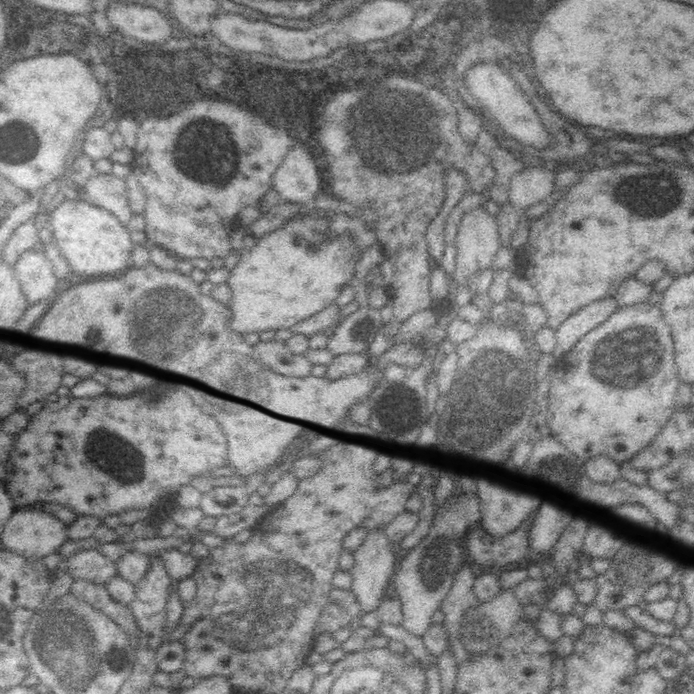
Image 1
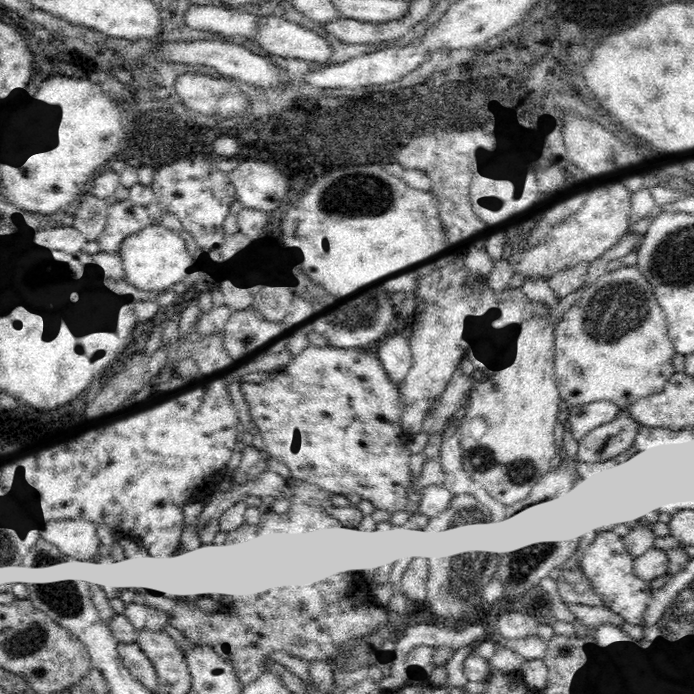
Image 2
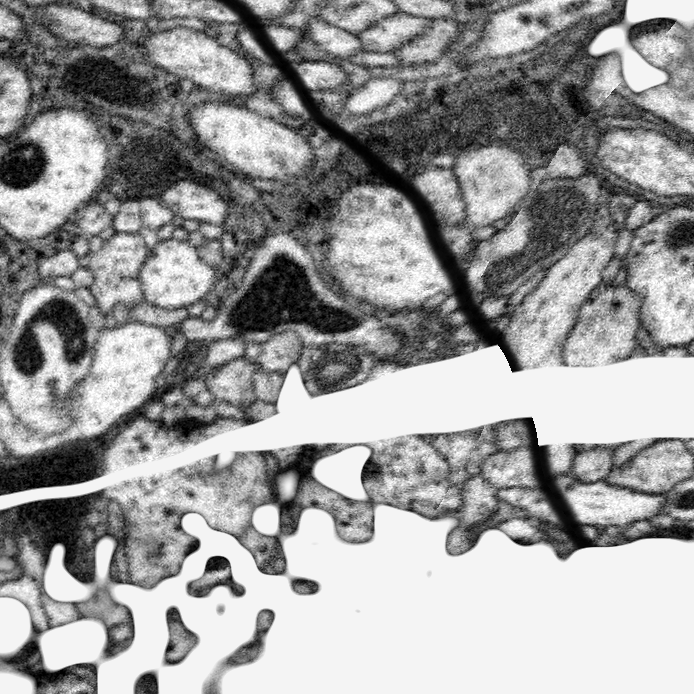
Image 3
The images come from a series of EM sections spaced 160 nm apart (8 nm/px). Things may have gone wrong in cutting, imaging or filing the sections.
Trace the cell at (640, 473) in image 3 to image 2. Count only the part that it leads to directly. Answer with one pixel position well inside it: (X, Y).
(682, 405)

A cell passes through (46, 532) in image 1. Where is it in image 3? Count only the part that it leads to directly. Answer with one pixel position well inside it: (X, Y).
(102, 604)

